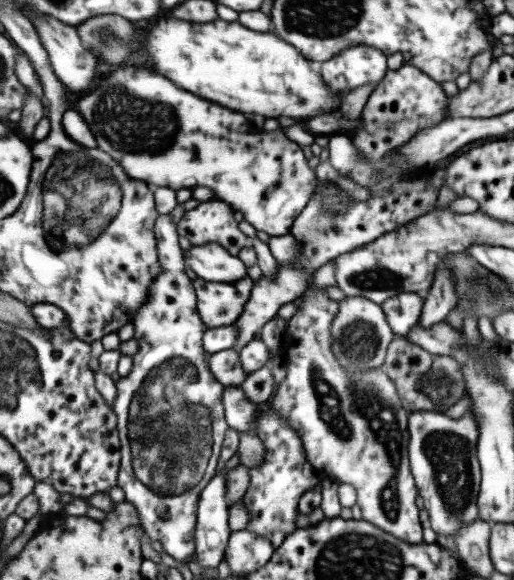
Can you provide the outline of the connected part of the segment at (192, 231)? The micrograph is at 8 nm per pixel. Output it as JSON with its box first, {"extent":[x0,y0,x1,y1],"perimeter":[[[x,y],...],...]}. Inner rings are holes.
{"extent":[175,201,250,256],"perimeter":[[[222,201],[199,202],[175,223],[176,233],[186,237],[191,245],[218,243],[230,255],[237,256],[250,239],[240,232],[232,215],[231,208]]]}

